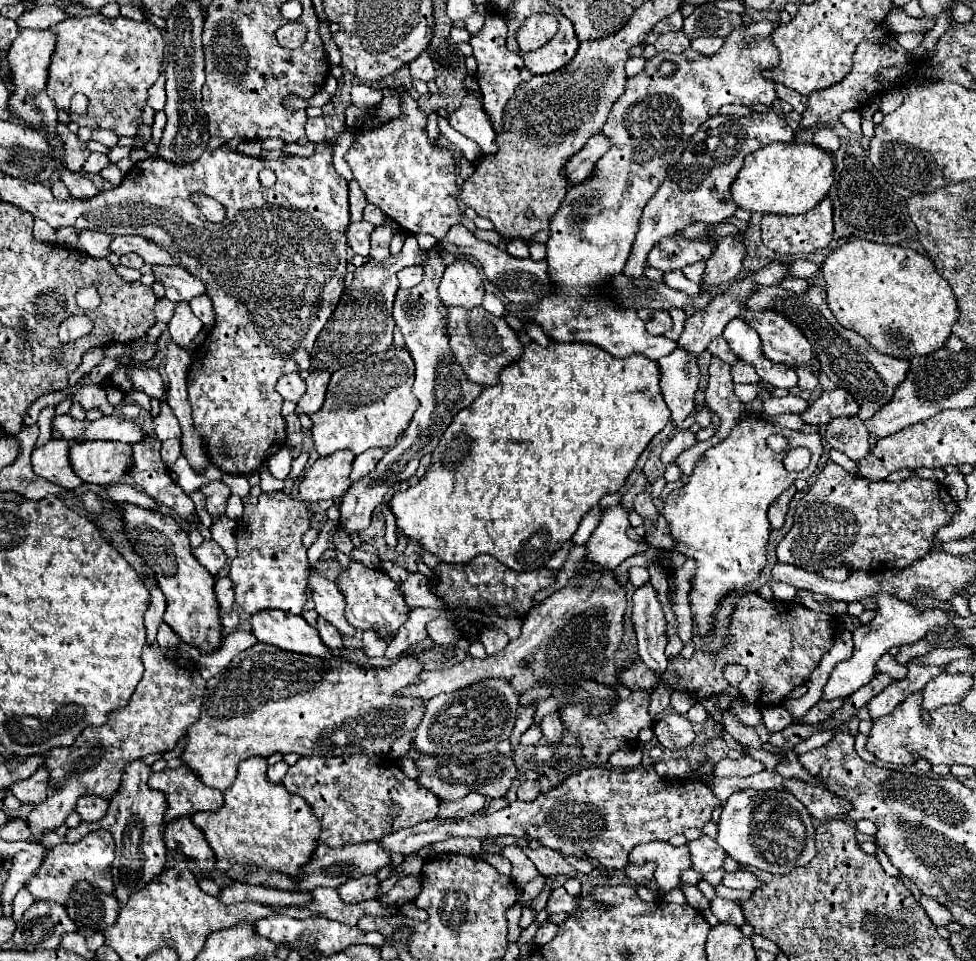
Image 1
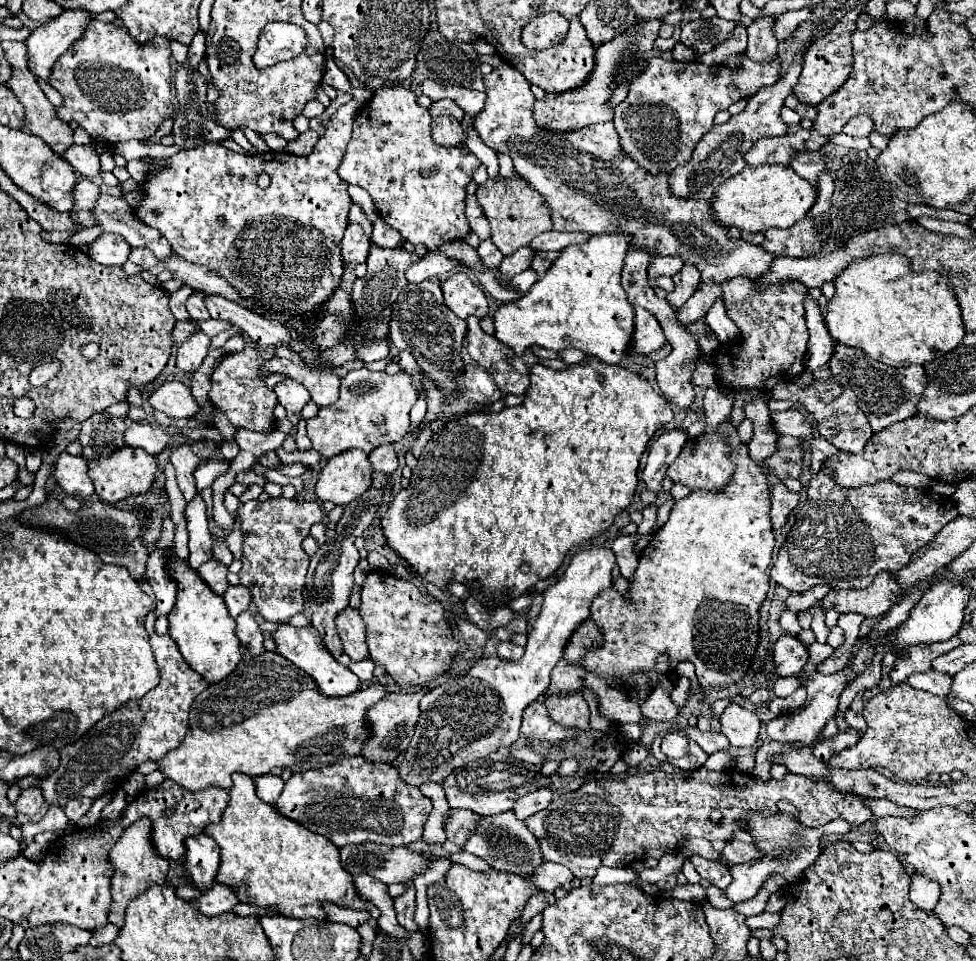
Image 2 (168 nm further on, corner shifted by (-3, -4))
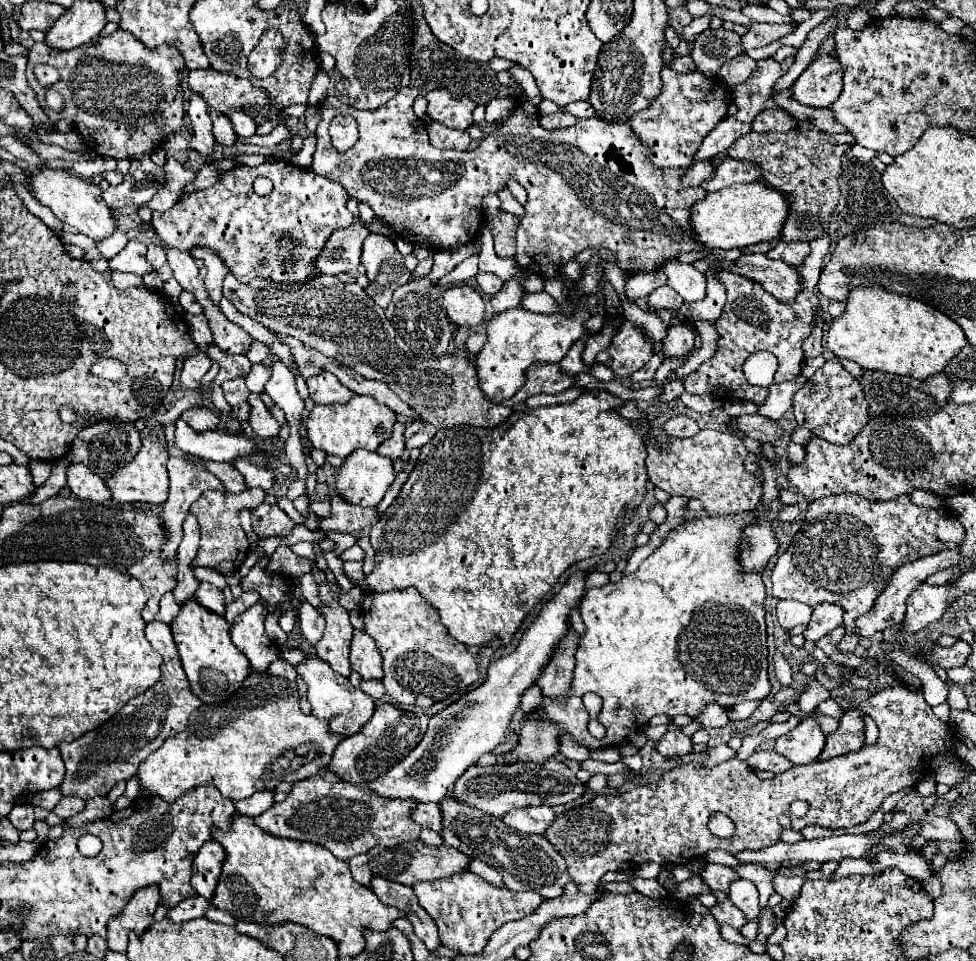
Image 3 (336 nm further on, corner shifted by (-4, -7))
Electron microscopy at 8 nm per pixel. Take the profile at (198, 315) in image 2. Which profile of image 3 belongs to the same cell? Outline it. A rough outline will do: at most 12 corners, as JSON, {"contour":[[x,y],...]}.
{"contour":[[181,292],[179,304],[189,314],[203,314],[191,292]]}

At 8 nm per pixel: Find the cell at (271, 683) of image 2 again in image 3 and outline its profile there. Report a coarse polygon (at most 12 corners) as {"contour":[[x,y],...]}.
{"contour":[[277,660],[139,766],[173,802],[319,774],[343,736]]}

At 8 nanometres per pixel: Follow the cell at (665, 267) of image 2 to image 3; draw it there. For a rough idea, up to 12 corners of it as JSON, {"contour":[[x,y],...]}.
{"contour":[[661,270],[637,272],[627,278],[629,300],[649,296],[667,284]]}

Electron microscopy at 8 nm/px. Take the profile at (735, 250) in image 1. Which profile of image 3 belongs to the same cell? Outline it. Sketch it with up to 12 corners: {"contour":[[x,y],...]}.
{"contour":[[687,322],[667,330],[665,356],[683,356],[693,348],[695,330]]}

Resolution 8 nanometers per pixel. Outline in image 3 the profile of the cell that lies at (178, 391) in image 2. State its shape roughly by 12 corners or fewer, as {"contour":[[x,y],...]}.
{"contour":[[205,406],[184,411],[181,419],[202,432],[219,426],[219,414]]}

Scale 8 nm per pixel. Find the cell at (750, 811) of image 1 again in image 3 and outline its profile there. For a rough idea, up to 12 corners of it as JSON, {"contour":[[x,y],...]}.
{"contour":[[737,878],[729,900],[747,920],[759,916],[759,892],[751,880]]}

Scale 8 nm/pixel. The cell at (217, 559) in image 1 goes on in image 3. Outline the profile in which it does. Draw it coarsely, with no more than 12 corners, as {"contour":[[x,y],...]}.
{"contour":[[201,582],[195,600],[215,614],[225,612],[225,594]]}

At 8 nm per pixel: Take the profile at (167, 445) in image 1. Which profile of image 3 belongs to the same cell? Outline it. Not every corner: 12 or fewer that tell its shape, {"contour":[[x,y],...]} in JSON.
{"contour":[[167,592],[155,620],[171,624],[179,614],[179,602]]}

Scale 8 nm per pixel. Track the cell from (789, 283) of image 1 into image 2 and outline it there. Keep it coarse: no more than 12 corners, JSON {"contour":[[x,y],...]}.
{"contour":[[806,297],[810,331],[806,369],[814,373],[834,355],[818,303]]}

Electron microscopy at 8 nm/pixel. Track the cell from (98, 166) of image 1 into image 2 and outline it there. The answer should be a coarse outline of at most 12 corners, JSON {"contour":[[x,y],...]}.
{"contour":[[76,145],[62,157],[82,177],[100,175],[94,145]]}

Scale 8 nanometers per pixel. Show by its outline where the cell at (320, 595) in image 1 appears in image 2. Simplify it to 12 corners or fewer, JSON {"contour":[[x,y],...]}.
{"contour":[[356,609],[338,615],[338,635],[352,661],[368,657],[366,625]]}

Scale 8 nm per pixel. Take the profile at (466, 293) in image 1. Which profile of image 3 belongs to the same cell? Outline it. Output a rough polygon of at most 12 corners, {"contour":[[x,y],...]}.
{"contour":[[469,284],[445,290],[443,308],[457,326],[479,326],[481,294]]}

